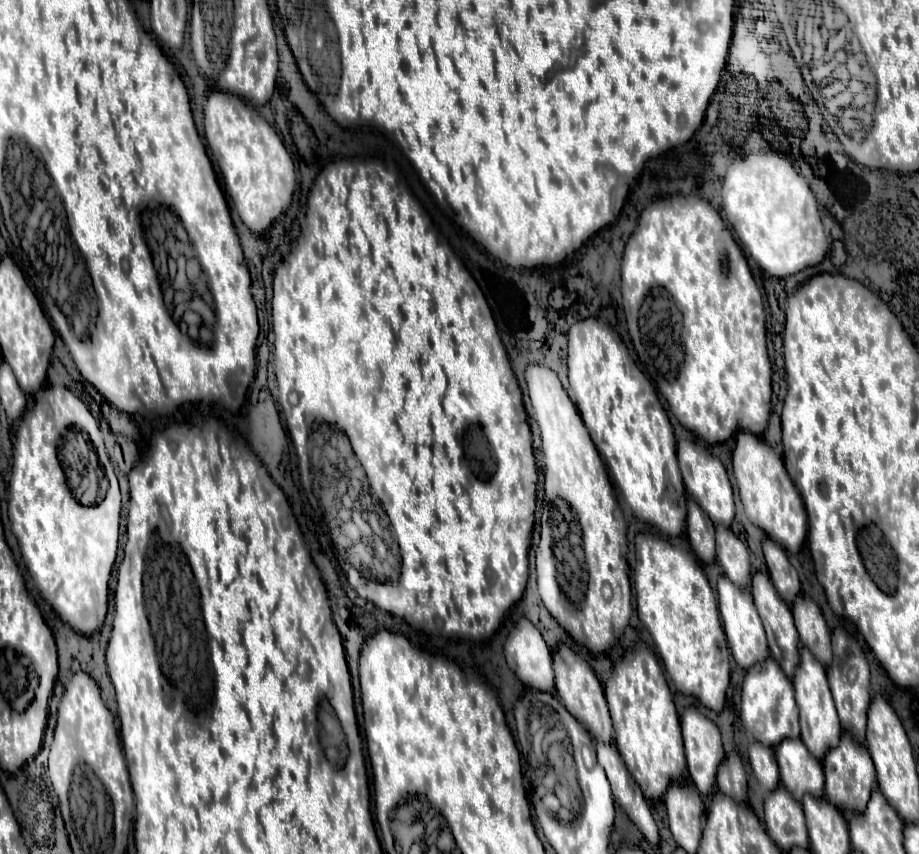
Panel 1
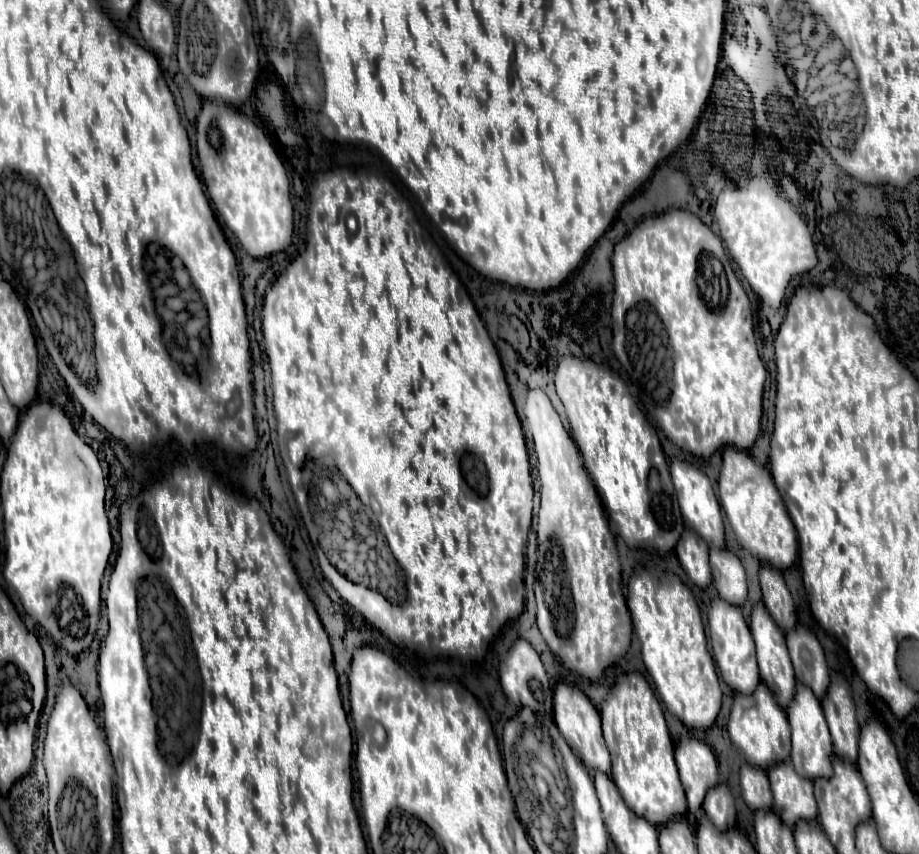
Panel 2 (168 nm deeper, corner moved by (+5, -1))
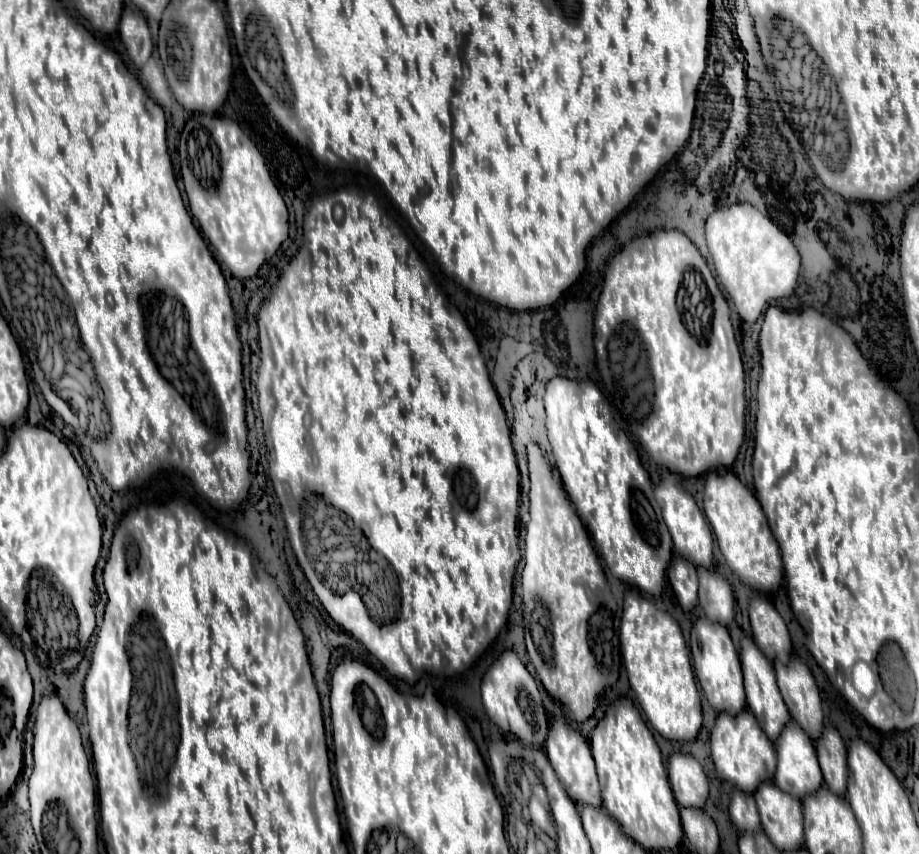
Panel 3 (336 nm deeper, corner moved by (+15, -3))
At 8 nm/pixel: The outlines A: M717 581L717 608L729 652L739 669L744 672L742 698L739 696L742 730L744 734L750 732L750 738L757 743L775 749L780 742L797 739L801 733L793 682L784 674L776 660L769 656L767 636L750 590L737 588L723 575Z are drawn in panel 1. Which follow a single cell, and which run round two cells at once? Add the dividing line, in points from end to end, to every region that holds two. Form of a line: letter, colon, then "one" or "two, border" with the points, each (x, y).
A: two, border (768, 656), (756, 663), (744, 672)

